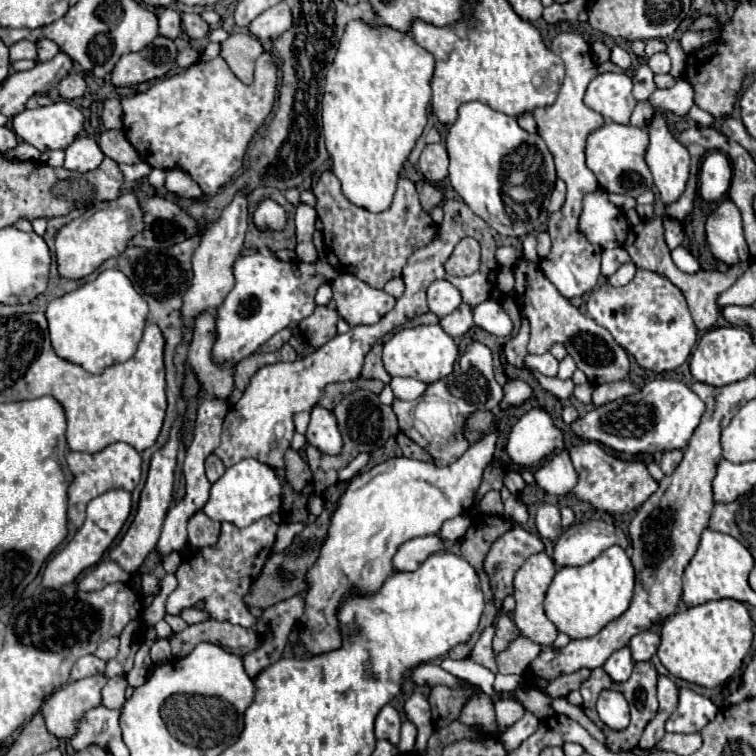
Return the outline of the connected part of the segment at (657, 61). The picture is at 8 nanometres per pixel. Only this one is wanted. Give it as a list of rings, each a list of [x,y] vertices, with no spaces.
[[[658,52],[648,58],[648,66],[654,74],[668,74],[670,72],[670,58],[666,52]]]

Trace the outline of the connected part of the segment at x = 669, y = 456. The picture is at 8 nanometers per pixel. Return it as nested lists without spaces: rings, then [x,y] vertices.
[[[668,450],[662,454],[660,468],[664,470],[664,474],[672,474],[676,470],[676,466],[680,464],[680,460],[682,460],[682,450]]]

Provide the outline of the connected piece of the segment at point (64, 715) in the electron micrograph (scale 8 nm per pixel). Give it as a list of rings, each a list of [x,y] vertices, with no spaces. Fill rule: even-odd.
[[[98,674],[70,682],[68,686],[58,688],[54,694],[50,694],[40,710],[48,732],[56,738],[72,738],[72,734],[76,732],[76,718],[80,718],[84,710],[100,704],[100,690],[104,684],[106,678]]]

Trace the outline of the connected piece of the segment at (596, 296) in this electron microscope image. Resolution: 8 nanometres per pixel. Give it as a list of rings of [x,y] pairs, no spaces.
[[[638,268],[632,282],[622,288],[604,284],[592,290],[586,308],[588,316],[596,324],[604,326],[614,340],[638,360],[642,368],[652,372],[666,372],[682,366],[698,342],[698,330],[690,316],[684,294],[664,276],[650,270]]]

